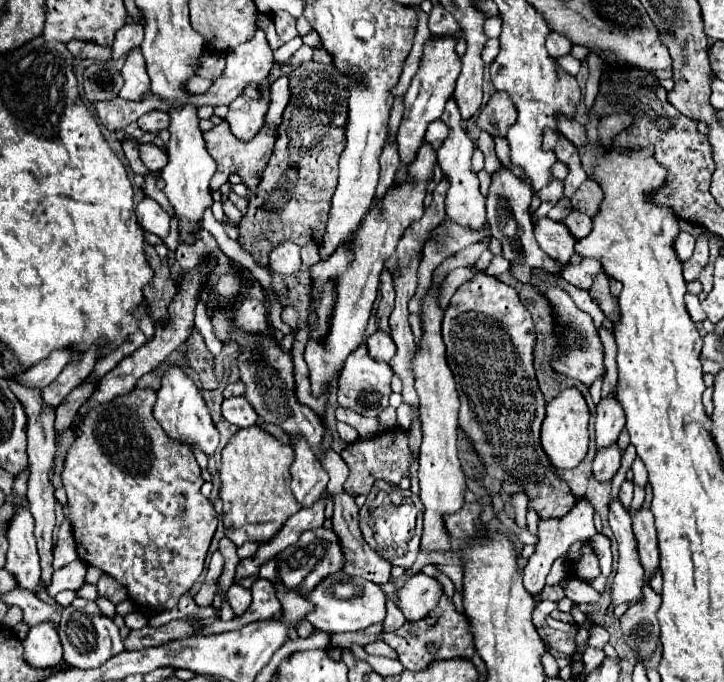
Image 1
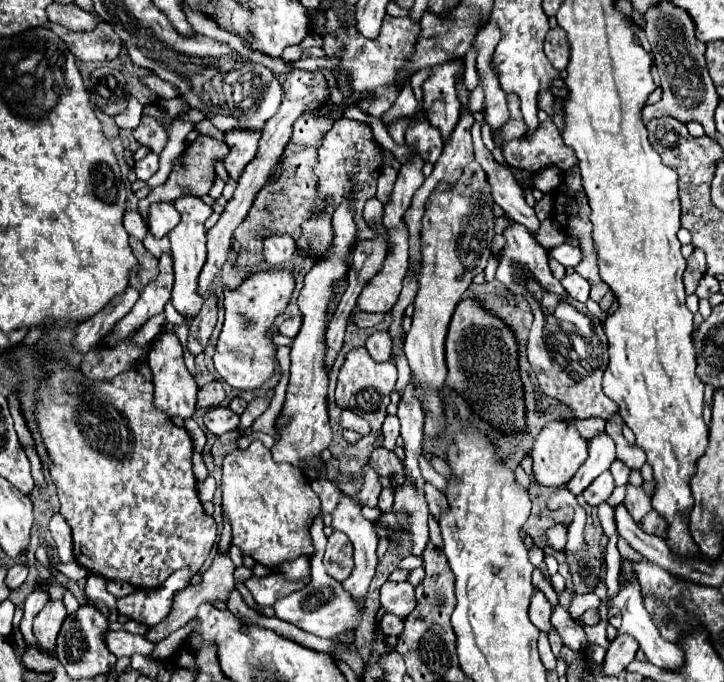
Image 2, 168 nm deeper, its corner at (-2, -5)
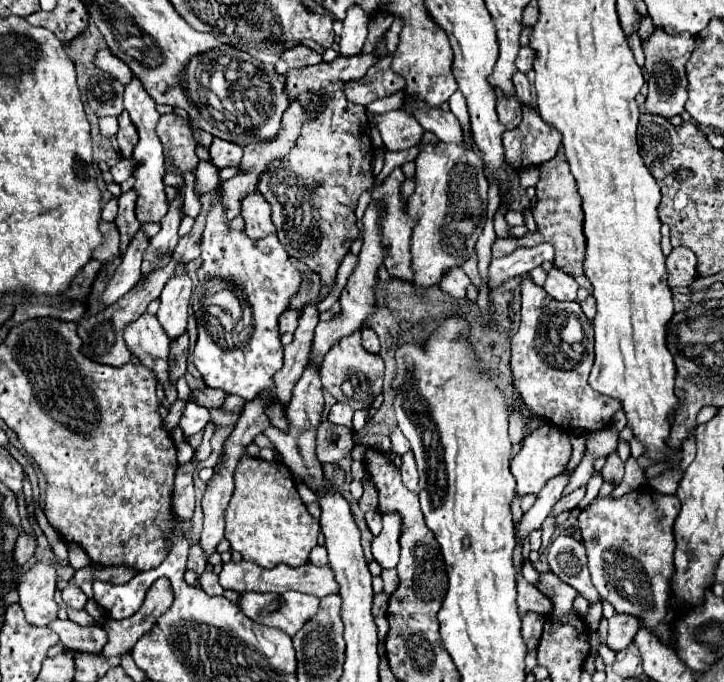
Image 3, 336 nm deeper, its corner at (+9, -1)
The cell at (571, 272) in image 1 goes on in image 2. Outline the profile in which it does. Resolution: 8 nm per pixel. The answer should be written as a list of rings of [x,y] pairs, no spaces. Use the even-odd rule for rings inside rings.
[[[569,273],[569,275],[565,275],[565,277],[561,279],[561,285],[565,287],[565,291],[567,291],[573,299],[577,299],[577,301],[587,301],[587,299],[589,299],[589,283],[587,283],[581,275]]]

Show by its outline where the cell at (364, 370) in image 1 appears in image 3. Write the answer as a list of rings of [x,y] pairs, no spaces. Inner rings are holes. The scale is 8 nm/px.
[[[360,331],[344,337],[340,343],[336,343],[324,357],[322,367],[322,385],[330,391],[330,395],[340,401],[348,403],[354,409],[368,409],[372,407],[372,401],[382,393],[382,381],[384,381],[384,361],[380,355],[364,351],[360,343]]]

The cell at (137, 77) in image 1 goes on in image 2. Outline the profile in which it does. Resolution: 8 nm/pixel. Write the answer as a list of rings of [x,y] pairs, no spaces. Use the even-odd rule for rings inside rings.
[[[129,99],[129,105],[127,105],[127,111],[123,111],[121,115],[115,117],[115,123],[119,129],[135,129],[139,125],[139,119],[141,119],[141,103],[137,99]]]

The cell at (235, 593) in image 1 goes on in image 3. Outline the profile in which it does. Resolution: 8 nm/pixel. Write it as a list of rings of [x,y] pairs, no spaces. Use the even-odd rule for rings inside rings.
[[[204,571],[204,575],[200,577],[200,587],[202,587],[208,595],[218,595],[218,597],[224,595],[224,589],[220,587],[220,583],[218,583],[218,575],[216,575],[216,573],[208,573],[208,571]]]

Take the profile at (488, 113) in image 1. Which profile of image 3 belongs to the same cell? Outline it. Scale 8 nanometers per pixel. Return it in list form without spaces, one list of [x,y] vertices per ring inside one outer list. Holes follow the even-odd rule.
[[[496,89],[496,95],[498,95],[498,117],[500,117],[500,123],[506,127],[506,129],[516,129],[522,121],[522,105],[516,97],[508,97],[504,95],[500,89]]]

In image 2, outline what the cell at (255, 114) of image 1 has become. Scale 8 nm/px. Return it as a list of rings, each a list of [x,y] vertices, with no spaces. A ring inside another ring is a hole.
[[[231,131],[225,135],[229,153],[223,159],[223,163],[225,163],[229,177],[233,177],[233,179],[241,177],[243,169],[257,153],[259,137],[261,137],[261,131]]]

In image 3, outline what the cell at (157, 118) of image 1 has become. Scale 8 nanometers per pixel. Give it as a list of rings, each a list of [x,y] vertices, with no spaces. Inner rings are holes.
[[[124,111],[124,113],[118,117],[118,121],[120,121],[120,129],[118,129],[118,133],[116,133],[116,139],[118,139],[120,153],[122,153],[122,157],[130,157],[130,155],[132,155],[132,147],[136,145],[136,139],[138,139],[136,127],[132,127],[132,121],[130,121],[128,111]]]

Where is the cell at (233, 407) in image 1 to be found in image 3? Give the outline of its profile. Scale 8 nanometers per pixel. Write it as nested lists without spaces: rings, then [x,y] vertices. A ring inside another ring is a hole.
[[[196,403],[186,405],[186,409],[182,413],[182,419],[180,419],[180,427],[182,427],[186,437],[202,431],[208,423],[210,423],[210,409],[200,407]]]

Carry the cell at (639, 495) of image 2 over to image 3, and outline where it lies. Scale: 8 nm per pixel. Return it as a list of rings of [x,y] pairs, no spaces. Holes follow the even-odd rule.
[[[612,453],[612,455],[606,457],[606,465],[602,469],[602,477],[604,477],[606,483],[620,485],[622,477],[624,477],[624,463],[618,459],[616,453]]]

